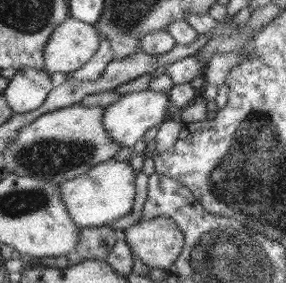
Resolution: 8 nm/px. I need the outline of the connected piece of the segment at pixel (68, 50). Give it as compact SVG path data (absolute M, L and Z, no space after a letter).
M66 17L44 46L44 70L55 80L82 68L100 46L95 25Z

